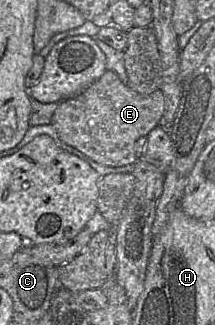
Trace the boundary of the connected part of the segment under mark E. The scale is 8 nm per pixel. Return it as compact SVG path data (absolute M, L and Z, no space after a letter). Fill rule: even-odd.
M107 70L97 81L75 97L61 101L53 113L51 125L65 144L81 151L95 162L120 167L138 160L134 144L157 126L162 126L164 96L161 90L150 95L133 91L114 71Z

